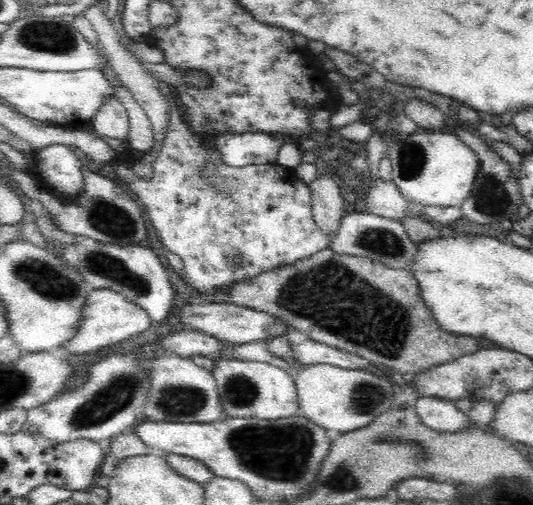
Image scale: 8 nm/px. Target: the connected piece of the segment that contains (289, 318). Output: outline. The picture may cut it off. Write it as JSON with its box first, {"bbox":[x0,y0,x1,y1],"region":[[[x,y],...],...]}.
{"bbox":[193,248,481,375],"region":[[[331,248],[313,253],[311,257],[299,259],[299,261],[295,261],[295,263],[289,263],[289,265],[283,265],[271,269],[269,272],[261,273],[261,275],[253,277],[251,280],[247,279],[242,283],[236,284],[233,288],[227,289],[227,291],[219,291],[219,293],[213,293],[213,295],[203,295],[197,291],[197,295],[195,295],[195,299],[193,298],[193,300],[202,303],[237,304],[253,310],[261,310],[275,317],[283,318],[285,324],[289,324],[290,326],[293,326],[293,329],[297,329],[300,332],[309,335],[313,341],[323,342],[325,345],[330,345],[337,349],[347,350],[349,353],[354,353],[359,357],[368,359],[373,364],[381,363],[381,365],[390,367],[402,374],[413,373],[416,375],[421,371],[427,371],[427,369],[449,363],[464,355],[475,353],[481,348],[477,345],[479,339],[473,336],[453,334],[443,330],[443,328],[439,326],[439,323],[435,320],[435,316],[433,316],[433,312],[431,312],[431,308],[425,304],[425,300],[423,300],[423,296],[421,296],[421,288],[418,287],[417,279],[409,271],[405,271],[405,269],[393,269],[388,265],[383,265],[374,259],[369,259],[369,257],[363,257],[361,255],[339,254],[331,250]]]}

